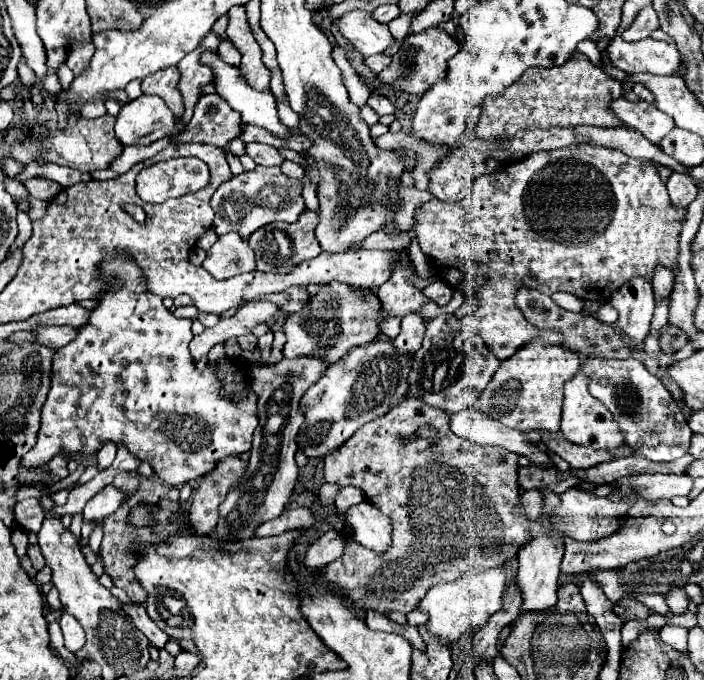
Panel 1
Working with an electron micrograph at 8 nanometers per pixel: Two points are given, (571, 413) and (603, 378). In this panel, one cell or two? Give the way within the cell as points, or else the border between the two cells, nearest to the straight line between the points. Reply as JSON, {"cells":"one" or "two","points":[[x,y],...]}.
{"cells":"two","points":[[581,370],[589,379],[588,391],[596,399],[604,403],[612,412],[620,431],[623,431],[627,446]]}

